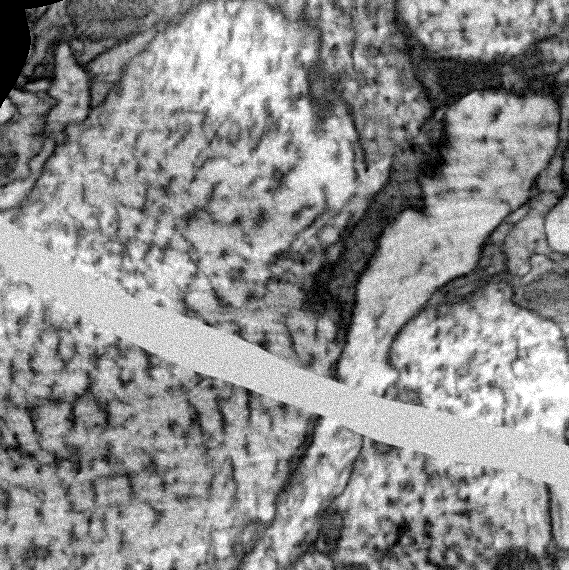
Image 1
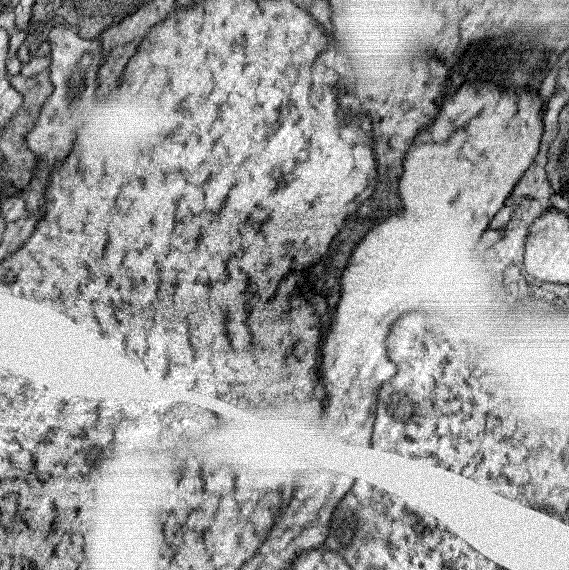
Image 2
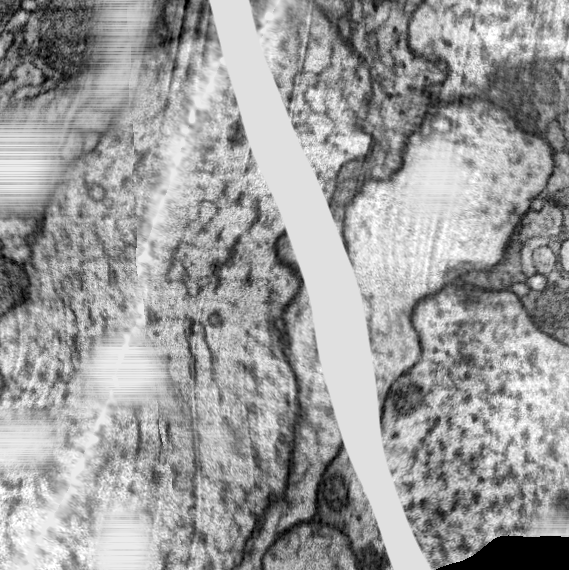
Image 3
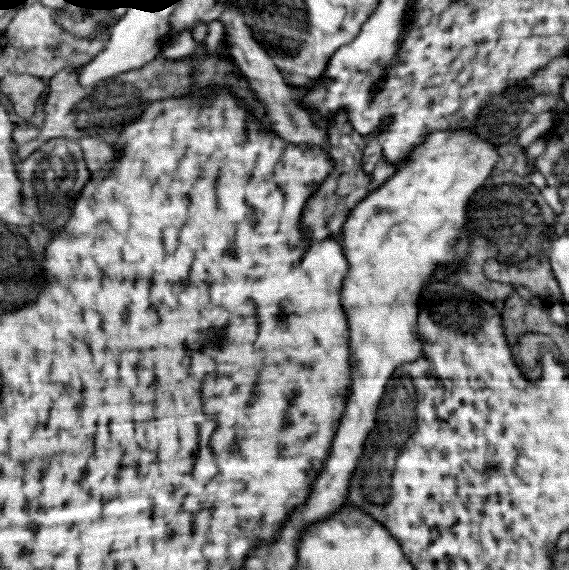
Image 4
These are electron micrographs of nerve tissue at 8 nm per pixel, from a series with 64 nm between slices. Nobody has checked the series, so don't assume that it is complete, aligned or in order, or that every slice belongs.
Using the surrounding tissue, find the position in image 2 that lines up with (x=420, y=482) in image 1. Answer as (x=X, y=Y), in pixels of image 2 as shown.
(x=445, y=447)

